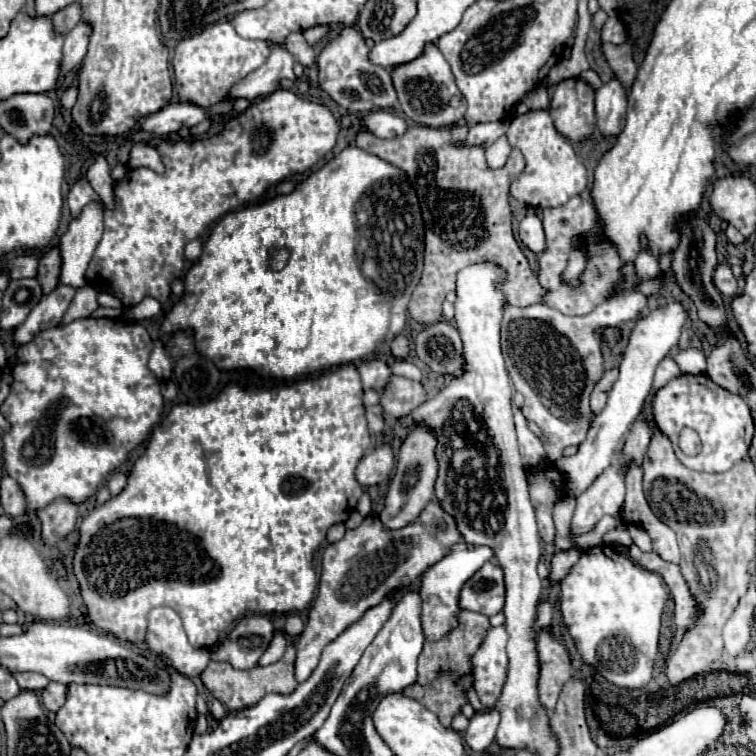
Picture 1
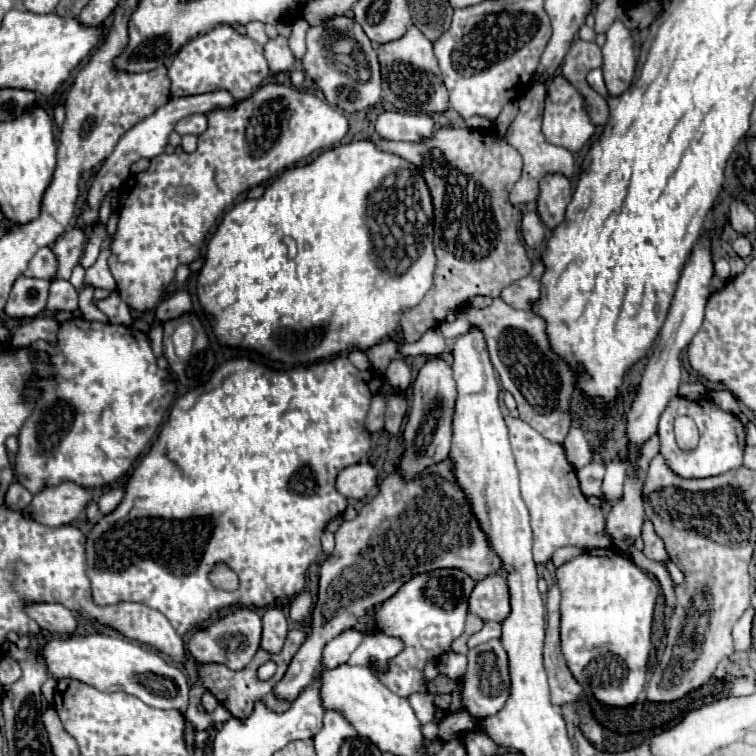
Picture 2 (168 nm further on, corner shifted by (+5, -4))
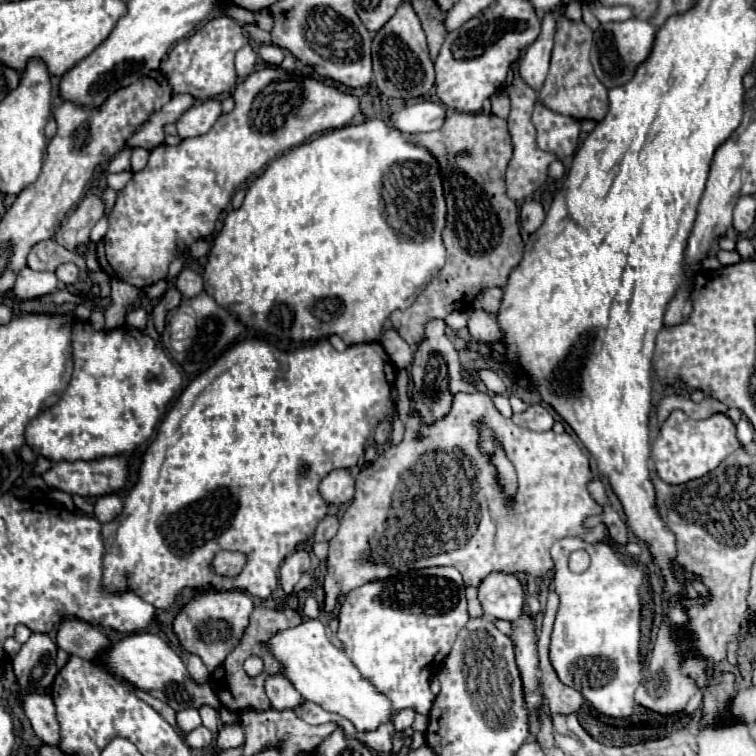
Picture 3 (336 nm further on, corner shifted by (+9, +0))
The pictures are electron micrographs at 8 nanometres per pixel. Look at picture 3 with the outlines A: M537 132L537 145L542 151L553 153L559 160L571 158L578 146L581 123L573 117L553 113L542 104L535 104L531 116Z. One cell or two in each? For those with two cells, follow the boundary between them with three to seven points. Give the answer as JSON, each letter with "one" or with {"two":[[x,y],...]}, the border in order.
{"A":"one"}

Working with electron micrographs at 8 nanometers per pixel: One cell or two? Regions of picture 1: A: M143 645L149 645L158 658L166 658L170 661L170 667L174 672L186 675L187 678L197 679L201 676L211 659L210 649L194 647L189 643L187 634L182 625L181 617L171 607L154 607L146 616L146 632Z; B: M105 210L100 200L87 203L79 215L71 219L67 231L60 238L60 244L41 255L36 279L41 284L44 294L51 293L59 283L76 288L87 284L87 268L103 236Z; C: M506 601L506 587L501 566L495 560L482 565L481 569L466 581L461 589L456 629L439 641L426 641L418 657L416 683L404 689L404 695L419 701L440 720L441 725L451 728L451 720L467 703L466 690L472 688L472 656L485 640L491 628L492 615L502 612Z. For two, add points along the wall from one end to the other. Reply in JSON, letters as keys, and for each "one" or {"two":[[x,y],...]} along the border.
{"A":"one","B":{"two":[[58,245],[61,257],[60,282]]},"C":{"two":[[460,610],[472,610],[490,617]]}}

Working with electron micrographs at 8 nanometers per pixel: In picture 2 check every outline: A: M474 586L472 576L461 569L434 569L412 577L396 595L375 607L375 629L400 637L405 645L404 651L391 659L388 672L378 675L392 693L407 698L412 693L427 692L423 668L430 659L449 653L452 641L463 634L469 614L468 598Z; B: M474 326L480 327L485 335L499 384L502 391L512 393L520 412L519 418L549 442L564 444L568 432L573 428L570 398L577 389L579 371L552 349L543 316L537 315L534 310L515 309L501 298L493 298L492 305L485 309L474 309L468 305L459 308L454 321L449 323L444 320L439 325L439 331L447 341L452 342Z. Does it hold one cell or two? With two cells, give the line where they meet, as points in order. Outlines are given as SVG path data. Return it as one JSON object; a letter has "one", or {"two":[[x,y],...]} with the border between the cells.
{"A":"one","B":"one"}

